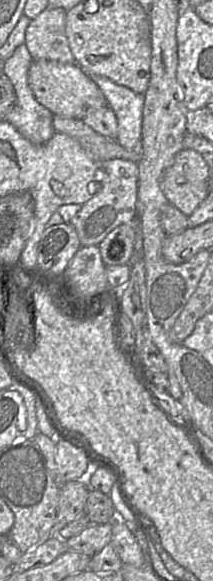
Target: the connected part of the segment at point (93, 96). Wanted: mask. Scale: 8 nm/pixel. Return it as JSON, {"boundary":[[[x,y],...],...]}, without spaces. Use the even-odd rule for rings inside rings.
{"boundary":[[[34,60],[28,71],[28,84],[41,105],[63,118],[83,120],[95,110],[108,106],[103,92],[76,62]]]}

